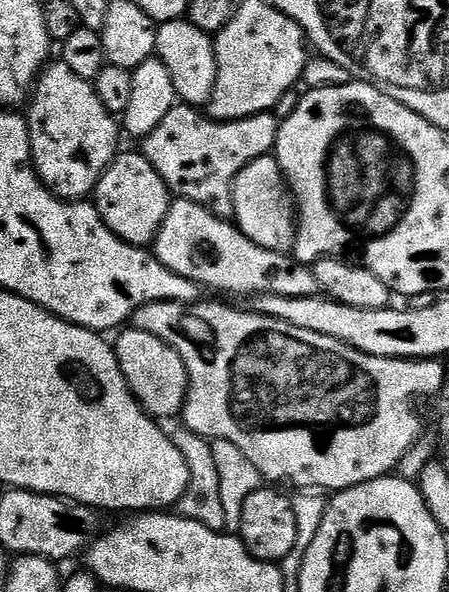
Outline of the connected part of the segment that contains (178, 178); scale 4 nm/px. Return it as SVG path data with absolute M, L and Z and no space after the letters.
M178 102L175 103L172 110L168 110L168 114L164 114L164 122L160 122L160 126L156 126L156 130L152 130L152 134L144 137L141 141L140 151L148 158L148 162L152 162L152 166L158 171L160 178L164 178L164 182L175 197L196 202L207 208L213 216L233 221L236 178L240 174L240 170L244 170L244 166L248 166L248 162L261 156L269 156L275 151L279 123L280 121L273 111L261 112L243 120L211 120L205 111Z

